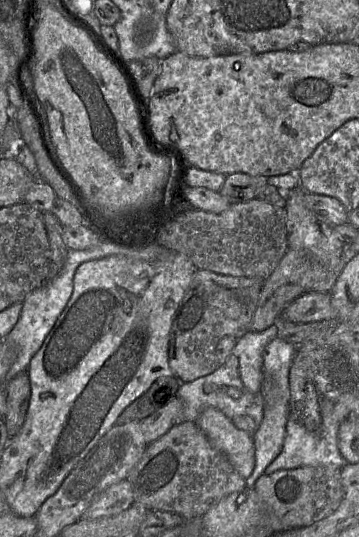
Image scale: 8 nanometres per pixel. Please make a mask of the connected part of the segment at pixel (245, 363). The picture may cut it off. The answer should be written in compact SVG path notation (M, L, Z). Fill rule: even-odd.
M278 327L249 331L237 339L232 350L239 359L239 377L245 388L252 394L260 391L263 382L263 352L266 346L277 337Z

